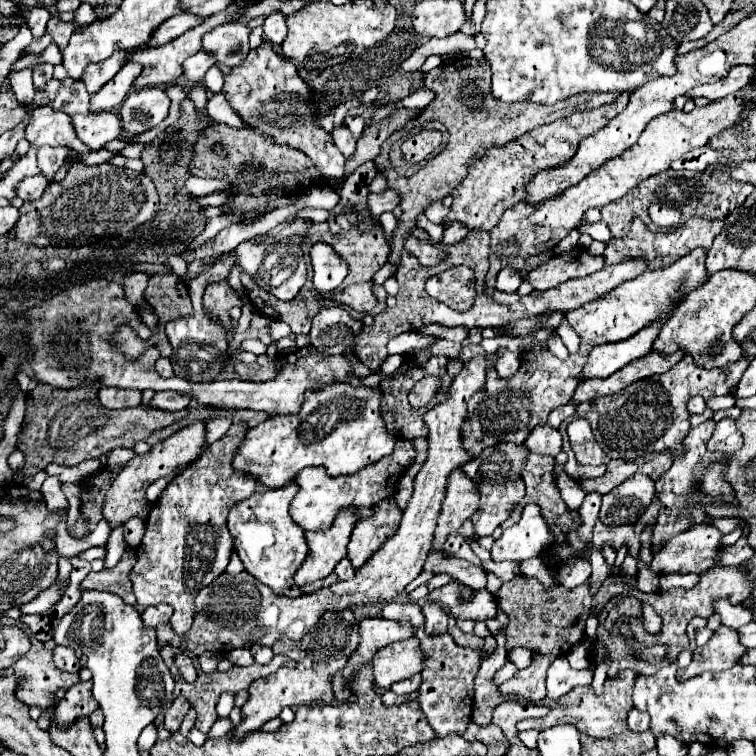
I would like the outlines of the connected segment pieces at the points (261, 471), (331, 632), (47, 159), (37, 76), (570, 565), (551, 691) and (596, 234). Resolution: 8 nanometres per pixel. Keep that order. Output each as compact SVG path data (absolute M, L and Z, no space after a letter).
M332 382L318 390L308 390L306 400L296 414L270 416L250 428L232 464L236 470L254 474L270 488L294 482L294 476L306 466L324 466L330 476L360 472L382 456L388 456L398 440L396 434L386 430L380 412L384 396L386 390L380 386L352 386L350 382Z
M352 610L326 612L318 620L318 624L314 628L310 628L310 632L302 640L294 642L294 640L282 638L272 646L274 654L286 654L288 658L294 658L296 668L280 668L274 674L256 680L248 688L250 700L242 706L244 720L238 728L234 728L236 736L244 736L246 732L260 730L262 724L276 718L284 706L300 706L300 704L314 704L314 702L334 704L336 702L332 678L336 672L340 672L346 666L350 654L360 644L358 620L352 614L354 614Z
M42 146L42 148L38 150L38 168L40 168L40 172L42 172L48 180L52 180L54 174L56 174L58 168L64 164L64 160L68 158L70 152L72 152L72 150L70 150L68 146L56 146L56 148L52 148L52 146Z
M52 64L38 66L38 68L34 70L34 86L36 86L36 88L42 88L42 86L46 84L46 80L52 78L52 70L54 70Z
M578 556L570 558L566 564L562 564L562 568L558 568L558 580L566 588L584 584L588 580L588 576L590 576L590 562L578 560Z
M560 656L554 666L547 671L547 697L556 700L570 692L576 686L588 686L592 682L592 672L586 670L572 670L566 656Z
M602 220L593 224L584 224L579 227L578 231L579 233L587 233L594 240L602 241L606 244L612 239L608 227Z

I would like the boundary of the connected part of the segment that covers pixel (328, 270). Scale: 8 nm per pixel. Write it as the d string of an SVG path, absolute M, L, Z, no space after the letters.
M314 244L310 250L312 266L314 266L314 290L318 292L330 292L336 285L340 285L348 274L346 262L328 246L328 244Z

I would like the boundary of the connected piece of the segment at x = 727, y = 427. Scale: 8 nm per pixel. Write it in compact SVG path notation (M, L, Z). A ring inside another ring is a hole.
M722 418L708 442L708 452L716 452L722 456L732 456L742 446L742 434L738 432L732 418Z

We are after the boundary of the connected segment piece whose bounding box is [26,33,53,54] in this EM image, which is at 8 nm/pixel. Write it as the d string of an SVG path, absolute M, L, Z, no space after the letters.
M45 33L41 38L34 39L30 46L26 49L27 54L37 54L44 51L50 43L52 43L50 35Z

